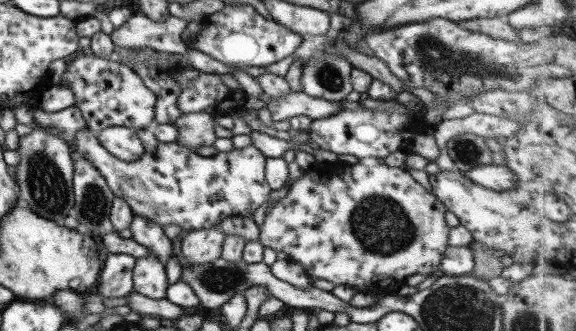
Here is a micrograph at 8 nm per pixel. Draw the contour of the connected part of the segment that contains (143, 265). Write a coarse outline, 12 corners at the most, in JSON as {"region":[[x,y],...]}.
{"region":[[153,256],[137,259],[135,293],[166,298],[166,266]]}

